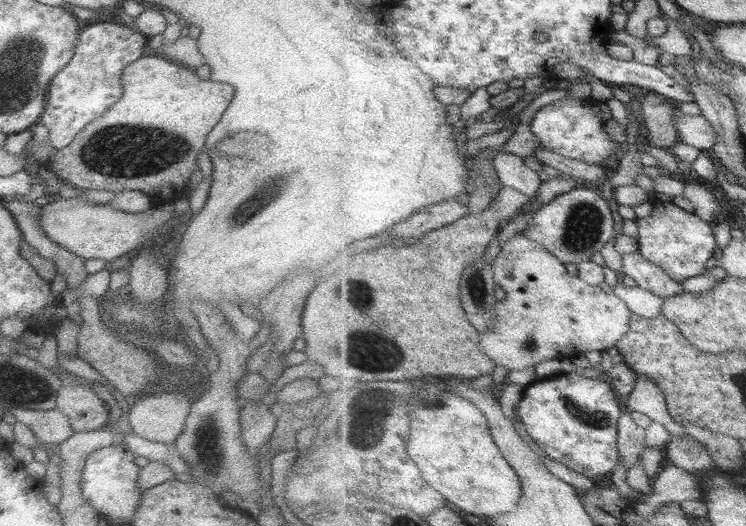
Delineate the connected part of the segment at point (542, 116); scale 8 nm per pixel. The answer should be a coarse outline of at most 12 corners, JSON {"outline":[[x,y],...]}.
{"outline":[[564,97],[531,122],[542,147],[595,165],[624,144],[592,98]]}

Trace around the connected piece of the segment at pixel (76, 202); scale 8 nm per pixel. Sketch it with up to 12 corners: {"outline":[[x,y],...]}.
{"outline":[[56,196],[40,228],[108,264],[173,217]]}

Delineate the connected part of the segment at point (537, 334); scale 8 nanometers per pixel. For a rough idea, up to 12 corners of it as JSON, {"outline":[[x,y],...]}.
{"outline":[[516,234],[482,346],[509,371],[608,351],[625,300]]}

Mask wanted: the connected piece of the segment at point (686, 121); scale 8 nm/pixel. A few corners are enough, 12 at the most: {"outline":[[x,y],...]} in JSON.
{"outline":[[703,114],[678,117],[680,141],[704,151],[718,143]]}

